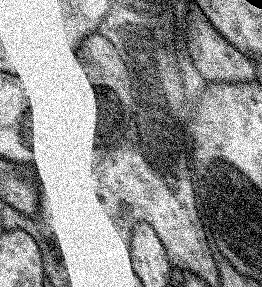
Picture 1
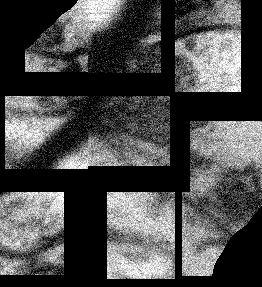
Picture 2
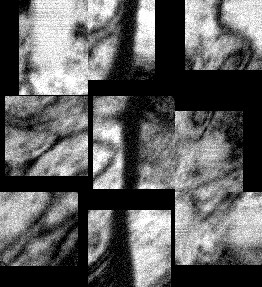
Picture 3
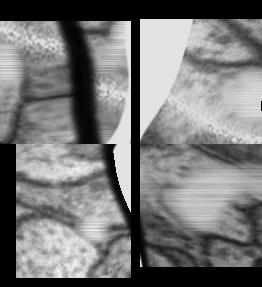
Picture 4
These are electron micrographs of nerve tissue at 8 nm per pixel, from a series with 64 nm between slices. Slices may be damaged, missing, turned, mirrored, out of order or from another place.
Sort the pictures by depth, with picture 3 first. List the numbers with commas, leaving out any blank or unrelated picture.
3, 4, 1, 2

